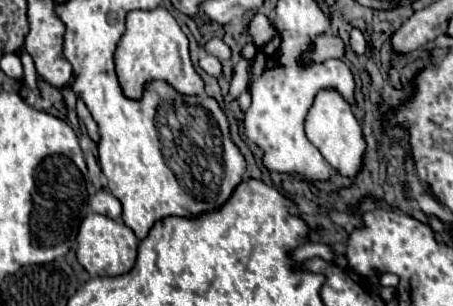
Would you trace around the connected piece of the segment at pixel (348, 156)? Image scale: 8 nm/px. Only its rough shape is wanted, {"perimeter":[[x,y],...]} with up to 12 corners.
{"perimeter":[[320,92],[306,136],[338,174],[356,178],[366,140],[352,108]]}

